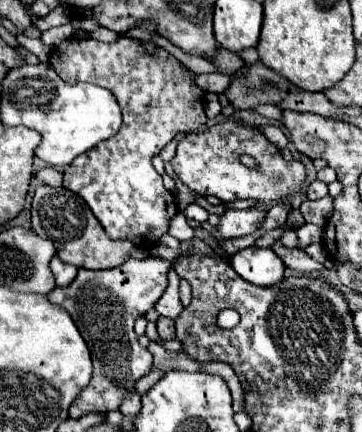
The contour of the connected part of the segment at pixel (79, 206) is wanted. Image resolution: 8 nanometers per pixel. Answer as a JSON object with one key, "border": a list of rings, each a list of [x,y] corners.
{"border":[[[47,184],[37,186],[33,196],[31,216],[33,216],[33,232],[41,238],[49,238],[51,242],[55,242],[57,256],[65,264],[73,264],[77,268],[89,268],[89,270],[107,270],[121,266],[131,256],[135,258],[147,256],[139,246],[133,246],[129,240],[125,242],[109,240],[107,232],[93,216],[85,200],[67,188],[53,188]]]}

